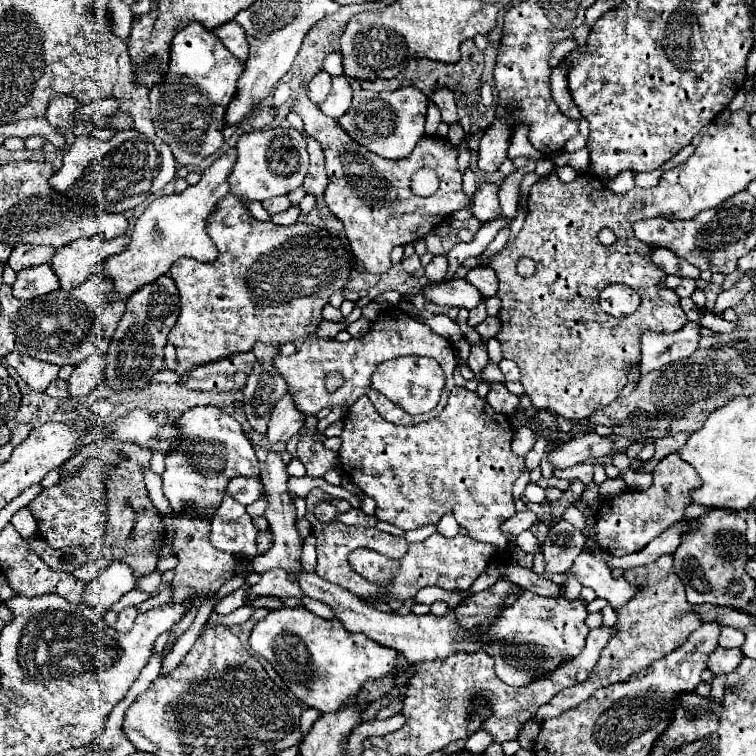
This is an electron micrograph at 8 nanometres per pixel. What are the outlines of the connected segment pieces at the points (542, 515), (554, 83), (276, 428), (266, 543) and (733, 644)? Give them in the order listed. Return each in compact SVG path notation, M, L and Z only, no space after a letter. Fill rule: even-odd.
M548 501L543 504L528 502L526 505L529 509L533 510L537 514L540 520L552 521L551 508Z
M559 64L559 66L551 72L551 96L553 96L555 104L557 104L557 108L559 108L567 118L579 122L579 120L581 120L581 114L579 114L575 102L571 102L571 94L569 94L569 90L567 90L567 78L563 78L563 70L565 70L565 66Z
M285 392L285 396L275 404L269 418L269 430L267 430L269 442L291 440L295 434L299 434L303 422L305 422L305 414L297 410L293 402L293 394Z
M259 531L257 534L257 553L264 554L273 543L273 534L270 531Z
M723 628L719 636L719 646L721 648L739 648L743 646L743 634L735 628Z

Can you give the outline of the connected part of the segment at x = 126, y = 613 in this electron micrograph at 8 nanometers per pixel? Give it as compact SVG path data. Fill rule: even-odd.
M131 606L131 608L125 608L123 612L119 612L119 620L117 624L113 626L117 632L129 632L133 628L133 622L135 622L135 616L137 616L137 610Z

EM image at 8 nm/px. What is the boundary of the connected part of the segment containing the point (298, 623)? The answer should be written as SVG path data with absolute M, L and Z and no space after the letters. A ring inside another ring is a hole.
M277 608L259 620L249 636L249 646L263 656L285 682L287 690L309 708L321 712L339 710L367 680L379 680L395 668L397 652L379 646L365 634L353 634L337 618L325 620L307 608Z

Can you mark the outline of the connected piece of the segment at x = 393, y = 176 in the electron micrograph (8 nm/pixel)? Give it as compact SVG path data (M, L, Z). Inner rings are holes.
M305 92L297 96L293 112L303 120L305 132L313 136L325 152L325 170L329 176L325 202L329 210L343 222L353 254L367 272L387 272L391 268L389 254L395 246L405 246L425 238L451 212L467 208L469 198L463 192L461 172L457 170L459 152L449 144L447 138L423 136L415 144L411 156L401 160L387 160L371 154L369 150L363 150L363 146L355 146L355 142L351 142L351 138L347 138L347 134L335 126L335 120L327 118ZM423 166L433 168L441 180L439 190L429 198L419 198L409 188L411 174Z

